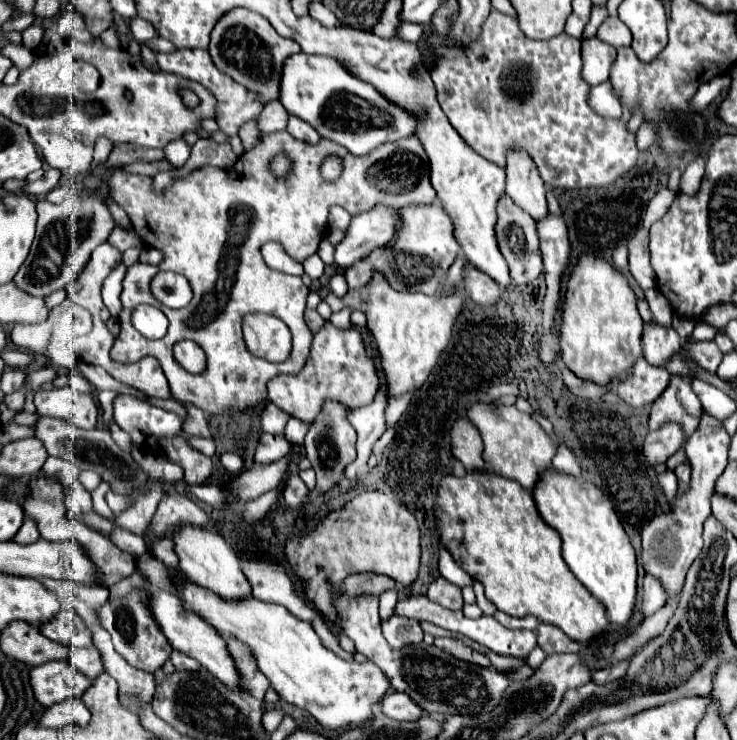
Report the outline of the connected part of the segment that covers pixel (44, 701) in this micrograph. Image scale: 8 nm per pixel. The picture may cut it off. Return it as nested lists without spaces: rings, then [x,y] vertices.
[[[51,661],[31,669],[29,685],[35,699],[43,707],[51,707],[69,697],[81,697],[91,679],[79,675],[69,661]]]

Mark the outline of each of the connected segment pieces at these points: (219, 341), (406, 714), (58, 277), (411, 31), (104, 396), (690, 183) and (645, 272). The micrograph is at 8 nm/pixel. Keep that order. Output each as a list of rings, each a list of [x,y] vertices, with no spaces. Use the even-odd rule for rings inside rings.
[[[287,131],[264,135],[259,145],[239,156],[235,167],[201,167],[189,177],[177,179],[163,195],[153,193],[149,177],[123,171],[111,175],[109,189],[117,205],[127,207],[125,213],[141,241],[163,253],[159,269],[171,269],[185,275],[193,287],[193,299],[187,307],[169,309],[151,295],[149,279],[123,279],[123,311],[119,313],[121,333],[111,347],[111,357],[119,363],[135,363],[147,355],[157,357],[173,397],[197,405],[207,415],[263,405],[267,399],[267,381],[279,373],[299,373],[309,355],[313,335],[303,321],[309,289],[303,285],[301,277],[273,271],[265,265],[261,257],[261,245],[265,241],[279,241],[291,257],[305,259],[317,251],[319,241],[327,231],[327,211],[333,205],[345,207],[351,215],[359,215],[379,203],[407,207],[431,205],[435,199],[429,181],[427,155],[417,137],[385,143],[369,155],[355,157],[329,139],[321,139],[317,145],[307,145],[291,137]],[[275,153],[285,153],[293,161],[293,171],[285,179],[273,177],[269,171]],[[329,155],[337,155],[343,161],[343,171],[335,181],[325,181],[319,175],[319,167]],[[141,303],[155,305],[167,315],[169,331],[163,339],[149,341],[131,325],[131,313]],[[247,313],[275,315],[291,329],[293,347],[291,357],[285,363],[267,363],[247,351],[241,331]],[[181,339],[191,339],[205,351],[207,369],[201,375],[187,373],[175,361],[173,345]]]
[[[393,691],[383,697],[381,711],[395,721],[417,721],[417,717],[423,717],[423,709],[415,705],[415,701],[407,693]]]
[[[71,193],[61,205],[49,203],[45,199],[37,201],[37,215],[39,215],[37,235],[35,235],[31,253],[25,259],[25,263],[19,267],[13,281],[17,283],[19,289],[23,289],[31,295],[47,297],[53,291],[57,291],[57,285],[65,287],[79,275],[79,271],[87,263],[91,251],[99,243],[107,241],[115,223],[111,219],[107,205],[99,197],[95,197],[95,195],[79,197],[77,193]]]
[[[403,23],[399,27],[399,39],[409,39],[409,41],[421,41],[425,37],[425,25],[415,25],[415,23]]]
[[[99,391],[99,395],[97,395],[97,399],[99,399],[99,403],[101,403],[101,407],[103,407],[103,420],[105,426],[108,428],[110,424],[110,419],[113,416],[113,400],[117,397],[119,393],[117,391]]]
[[[697,157],[691,165],[687,165],[687,169],[681,175],[681,193],[697,193],[701,179],[705,173],[705,157]]]
[[[639,229],[629,241],[629,271],[641,289],[651,289],[657,285],[655,271],[651,269],[649,263],[647,241],[649,241],[647,229]]]

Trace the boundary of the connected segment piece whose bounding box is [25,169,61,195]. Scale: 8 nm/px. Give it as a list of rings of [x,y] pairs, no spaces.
[[[47,169],[45,175],[43,175],[39,181],[29,183],[25,191],[27,191],[27,193],[33,193],[33,195],[45,195],[45,193],[49,193],[49,191],[57,185],[59,177],[61,177],[61,171],[57,171],[57,169]]]

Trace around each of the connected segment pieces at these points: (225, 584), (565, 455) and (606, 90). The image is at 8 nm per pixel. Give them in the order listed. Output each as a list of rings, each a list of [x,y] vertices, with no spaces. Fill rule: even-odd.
[[[183,523],[183,527],[177,533],[173,533],[173,539],[175,539],[175,553],[179,555],[181,571],[187,573],[187,577],[193,583],[197,583],[205,589],[211,589],[213,593],[217,593],[219,597],[223,597],[227,601],[241,601],[243,597],[251,595],[251,585],[249,585],[245,573],[241,571],[239,559],[237,559],[235,551],[231,549],[231,545],[223,541],[223,537],[201,531],[195,525]]]
[[[561,443],[561,445],[559,445],[559,451],[557,451],[555,459],[553,459],[553,471],[573,477],[573,465],[577,465],[577,463],[575,463],[575,455],[571,453],[571,449],[569,449],[567,445]]]
[[[611,81],[590,89],[589,105],[603,117],[621,117],[621,105],[613,93]]]

